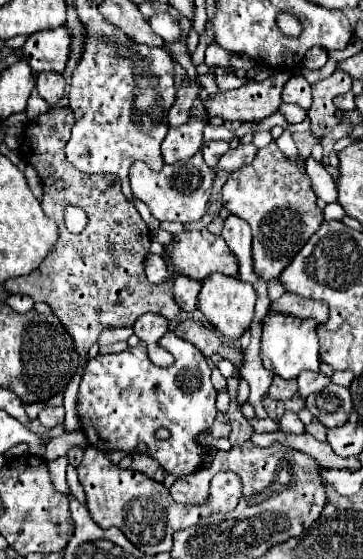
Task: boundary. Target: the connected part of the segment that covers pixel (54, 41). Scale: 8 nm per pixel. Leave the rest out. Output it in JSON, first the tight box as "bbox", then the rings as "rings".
{"bbox":[21,27,71,73],"rings":[[[67,27],[55,31],[39,31],[27,37],[21,47],[23,59],[31,65],[35,73],[41,71],[65,71],[71,53],[71,33]]]}

